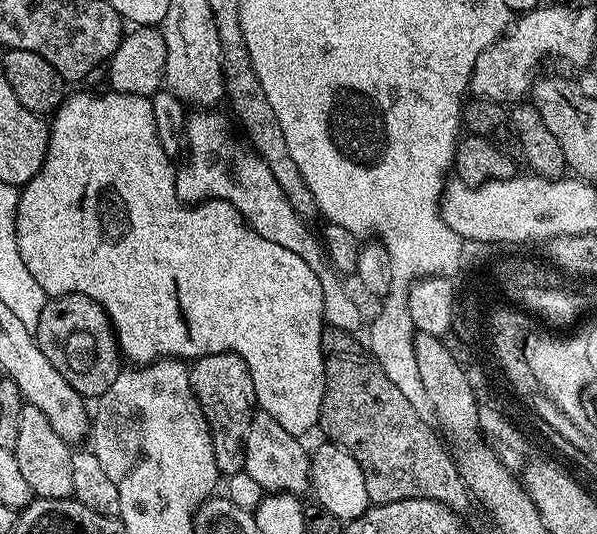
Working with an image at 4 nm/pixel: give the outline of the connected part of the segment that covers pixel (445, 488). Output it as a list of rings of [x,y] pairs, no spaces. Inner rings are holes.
[[[330,326],[321,336],[321,351],[326,360],[319,431],[328,442],[342,447],[359,461],[370,504],[434,499],[455,512],[465,513],[471,504],[471,492],[447,447],[445,452],[442,436],[429,428],[425,415],[408,403],[375,362],[361,363],[367,359],[367,351],[353,338],[352,334]]]

